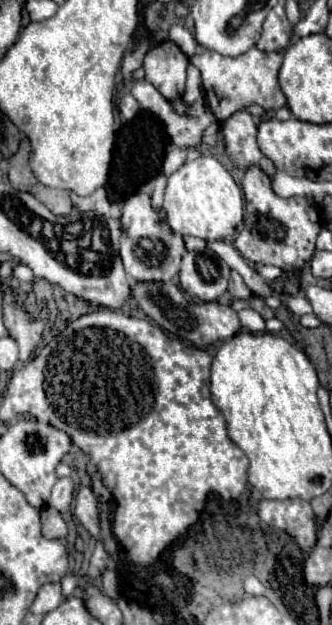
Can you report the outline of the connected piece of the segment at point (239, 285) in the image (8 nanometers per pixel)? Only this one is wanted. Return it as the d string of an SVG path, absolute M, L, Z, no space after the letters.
M233 272L233 278L229 280L229 294L235 296L235 298L239 298L239 300L247 300L247 298L253 296L253 292L245 286L243 278L237 272Z

